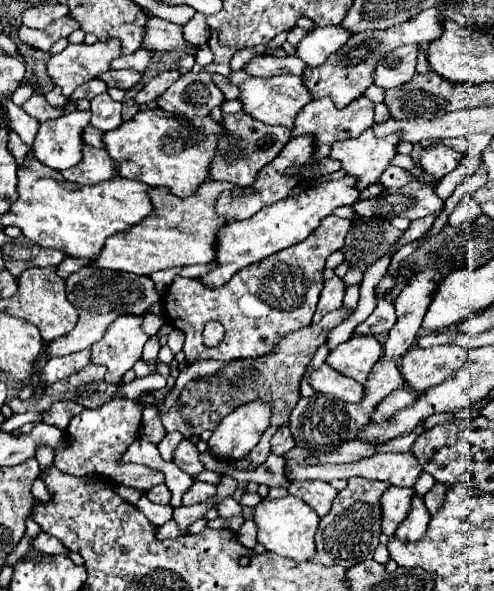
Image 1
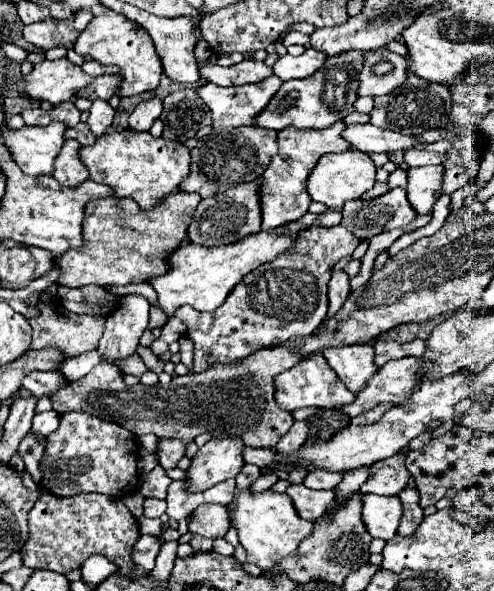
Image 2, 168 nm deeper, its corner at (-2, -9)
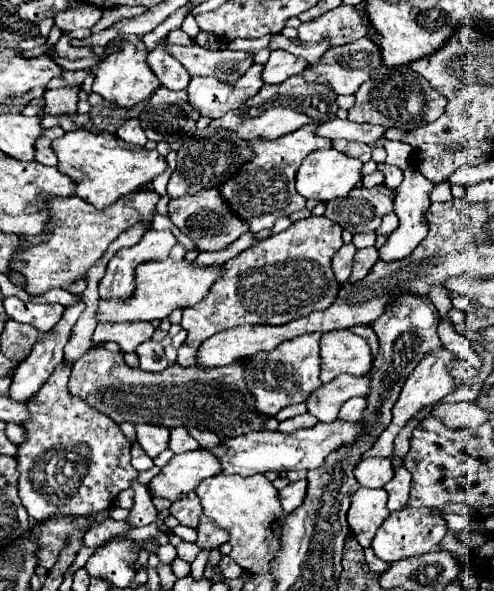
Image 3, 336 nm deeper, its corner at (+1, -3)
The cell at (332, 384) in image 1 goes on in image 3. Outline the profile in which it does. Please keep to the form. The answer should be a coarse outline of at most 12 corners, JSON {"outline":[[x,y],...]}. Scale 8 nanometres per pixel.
{"outline":[[320,333],[246,359],[258,415],[302,403],[320,381]]}

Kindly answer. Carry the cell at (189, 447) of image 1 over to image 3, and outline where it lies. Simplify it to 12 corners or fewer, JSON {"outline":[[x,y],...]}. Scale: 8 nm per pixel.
{"outline":[[136,425],[136,441],[156,457],[168,447],[170,431]]}

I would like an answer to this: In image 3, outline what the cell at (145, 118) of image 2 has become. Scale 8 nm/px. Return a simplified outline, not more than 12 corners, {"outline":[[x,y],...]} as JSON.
{"outline":[[138,119],[126,121],[118,139],[132,145],[146,145],[146,133]]}

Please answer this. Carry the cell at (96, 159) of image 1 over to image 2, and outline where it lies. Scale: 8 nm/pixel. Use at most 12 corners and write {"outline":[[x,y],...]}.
{"outline":[[67,139],[53,177],[65,187],[89,179],[79,141]]}

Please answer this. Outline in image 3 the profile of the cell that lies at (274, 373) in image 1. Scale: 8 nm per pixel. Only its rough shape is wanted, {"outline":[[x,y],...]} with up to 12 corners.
{"outline":[[94,347],[68,389],[116,423],[262,429],[242,361],[130,369]]}

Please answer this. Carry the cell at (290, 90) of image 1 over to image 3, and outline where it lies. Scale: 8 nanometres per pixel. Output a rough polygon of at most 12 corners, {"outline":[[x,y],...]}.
{"outline":[[262,65],[236,83],[192,77],[190,105],[218,119],[262,87]]}

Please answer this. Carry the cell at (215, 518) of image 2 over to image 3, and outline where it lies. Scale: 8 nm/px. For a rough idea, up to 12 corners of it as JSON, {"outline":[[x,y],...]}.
{"outline":[[202,517],[196,545],[218,549],[230,533]]}

